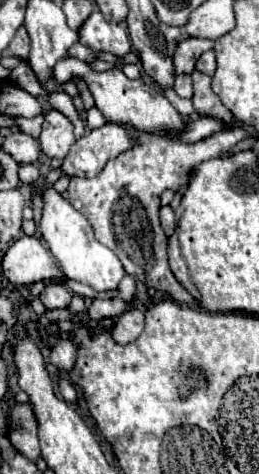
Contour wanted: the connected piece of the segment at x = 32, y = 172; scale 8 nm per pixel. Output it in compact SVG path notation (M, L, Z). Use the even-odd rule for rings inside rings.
M33 163L21 165L19 167L19 179L21 179L21 183L33 183L39 179L39 169Z

